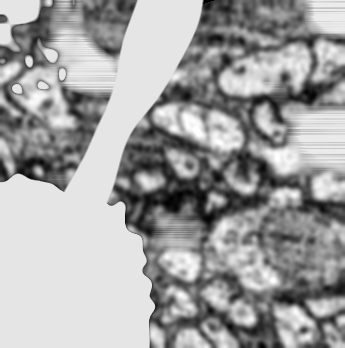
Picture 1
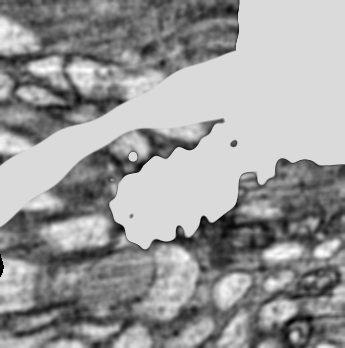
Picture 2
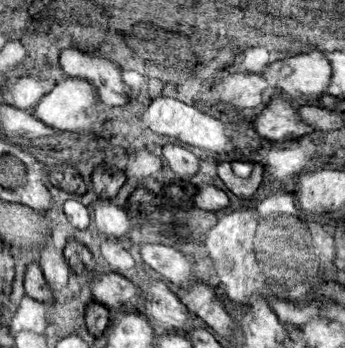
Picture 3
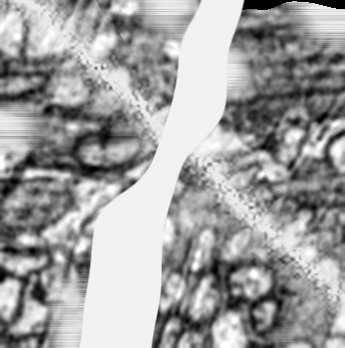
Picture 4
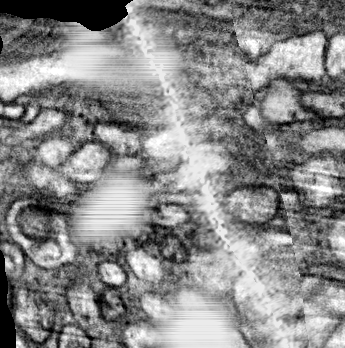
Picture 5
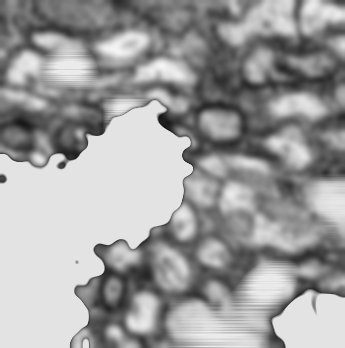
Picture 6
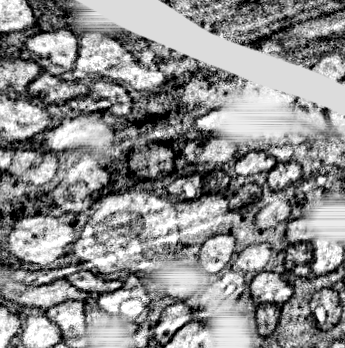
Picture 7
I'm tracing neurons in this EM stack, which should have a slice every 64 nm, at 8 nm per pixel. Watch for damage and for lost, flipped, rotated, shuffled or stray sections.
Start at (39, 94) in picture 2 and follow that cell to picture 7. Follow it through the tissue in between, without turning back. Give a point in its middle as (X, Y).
(10, 75)

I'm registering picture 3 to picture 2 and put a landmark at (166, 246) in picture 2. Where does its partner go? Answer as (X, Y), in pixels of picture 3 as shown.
(243, 218)

